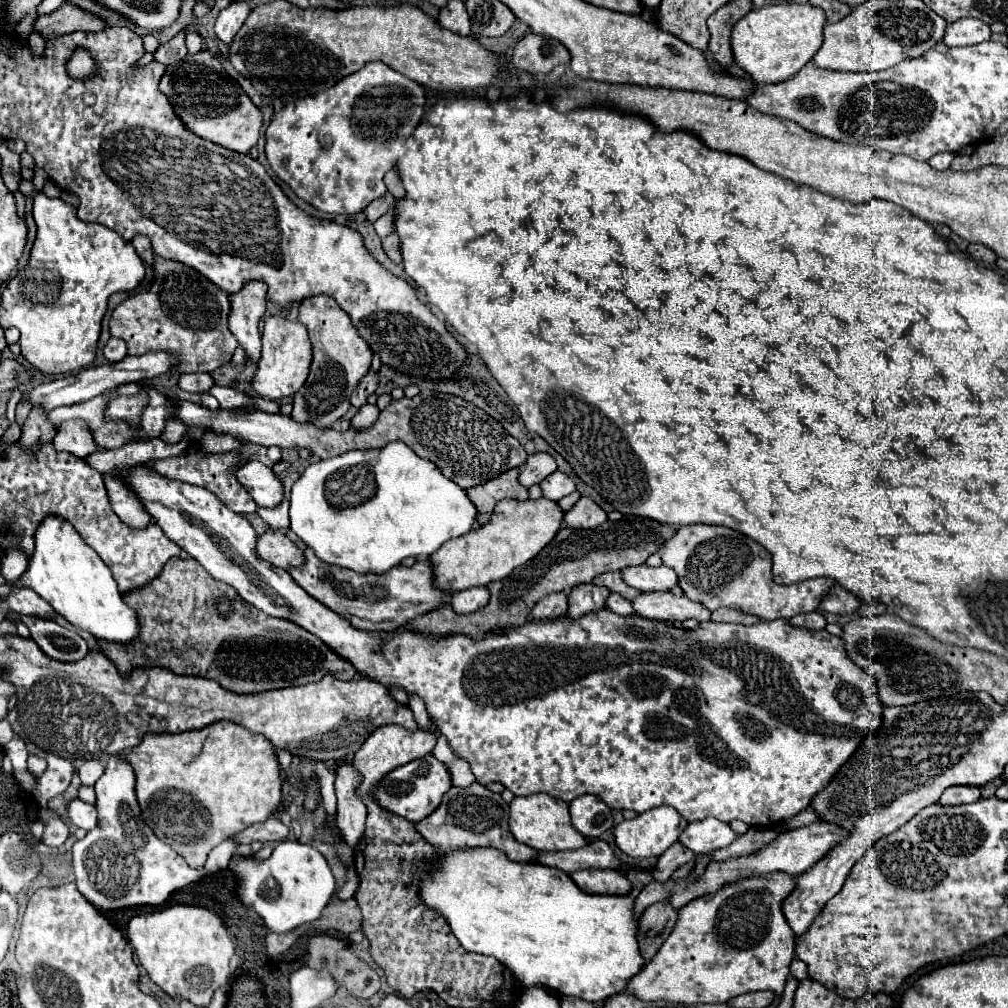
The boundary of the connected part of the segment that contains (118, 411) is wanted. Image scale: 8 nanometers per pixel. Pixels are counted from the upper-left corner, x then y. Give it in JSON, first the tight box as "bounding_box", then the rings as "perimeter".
{"bounding_box":[107,393,147,423],"perimeter":[[[139,393],[135,397],[115,397],[107,409],[107,419],[123,419],[129,423],[139,423],[139,413],[147,403],[147,395]]]}

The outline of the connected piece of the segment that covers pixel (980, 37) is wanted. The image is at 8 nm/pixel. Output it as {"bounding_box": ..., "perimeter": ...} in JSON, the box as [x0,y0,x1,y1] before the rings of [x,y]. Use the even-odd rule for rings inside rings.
{"bounding_box":[943,17,991,47],"perimeter":[[[967,17],[967,19],[959,19],[947,25],[943,43],[947,47],[961,47],[961,45],[977,45],[987,39],[991,39],[989,25],[979,19]]]}

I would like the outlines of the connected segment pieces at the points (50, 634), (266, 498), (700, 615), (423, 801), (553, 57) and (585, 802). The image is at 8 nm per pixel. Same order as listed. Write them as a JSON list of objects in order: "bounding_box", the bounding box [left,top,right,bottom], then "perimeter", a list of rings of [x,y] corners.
[{"bounding_box":[21,615,89,663],"perimeter":[[[23,615],[21,621],[29,627],[31,639],[43,649],[45,655],[49,655],[55,661],[73,663],[83,659],[89,653],[85,639],[73,629],[61,627],[55,621],[43,621],[27,615]]]},{"bounding_box":[235,461,283,507],"perimeter":[[[247,461],[235,471],[235,477],[243,487],[247,487],[257,505],[275,507],[283,499],[283,483],[267,465],[259,461]]]},{"bounding_box":[633,593,711,625],"perimeter":[[[641,593],[633,601],[633,609],[643,617],[663,619],[675,625],[685,619],[697,619],[699,623],[711,619],[711,611],[701,603],[695,603],[687,597],[677,597],[673,593]]]},{"bounding_box":[373,755,451,823],"perimeter":[[[425,755],[421,759],[415,759],[407,765],[393,769],[387,777],[379,781],[373,795],[385,809],[395,811],[397,815],[405,817],[411,823],[419,823],[439,807],[439,801],[443,801],[443,795],[449,789],[451,789],[451,773],[447,765],[437,761],[433,755]]]},{"bounding_box":[511,33,569,75],"perimeter":[[[529,33],[515,45],[511,63],[517,71],[541,75],[559,63],[569,63],[569,59],[569,51],[557,39]]]},{"bounding_box":[569,795,613,839],"perimeter":[[[581,795],[569,805],[573,827],[589,839],[601,837],[613,827],[611,809],[595,795]]]}]

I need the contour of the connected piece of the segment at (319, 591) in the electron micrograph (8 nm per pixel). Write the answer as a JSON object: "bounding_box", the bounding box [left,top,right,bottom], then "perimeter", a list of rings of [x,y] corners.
{"bounding_box":[291,549,451,631],"perimeter":[[[305,549],[305,565],[301,569],[291,569],[291,577],[301,585],[313,599],[343,615],[355,629],[361,631],[395,631],[409,623],[411,619],[433,611],[445,603],[445,597],[451,593],[435,587],[433,581],[433,563],[429,559],[417,561],[413,567],[397,565],[389,573],[383,575],[355,575],[349,569],[341,569],[337,565],[327,565],[317,559],[311,549]]]}

